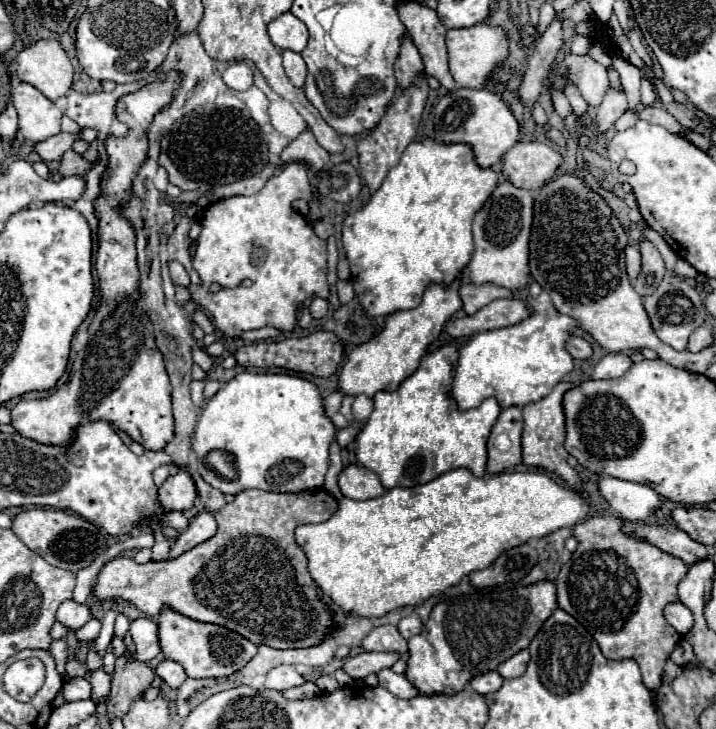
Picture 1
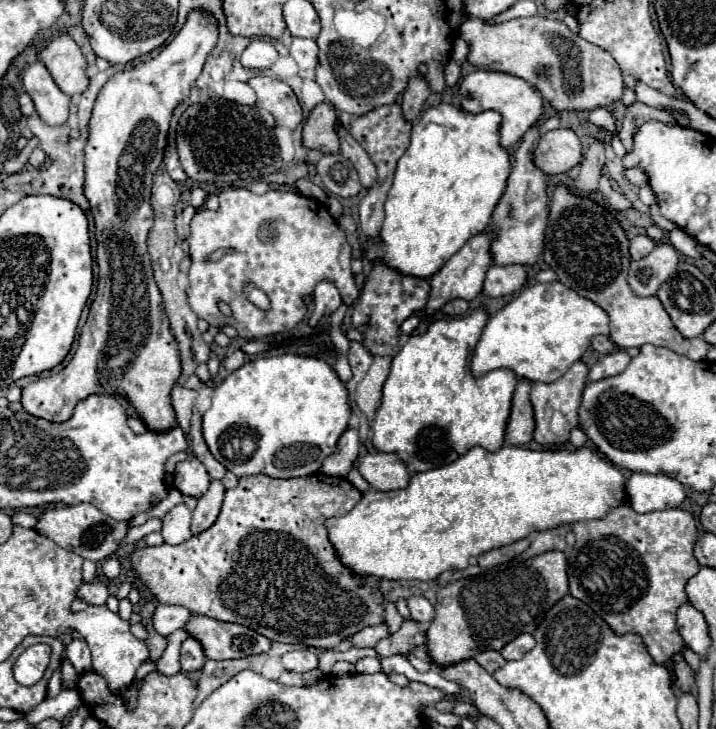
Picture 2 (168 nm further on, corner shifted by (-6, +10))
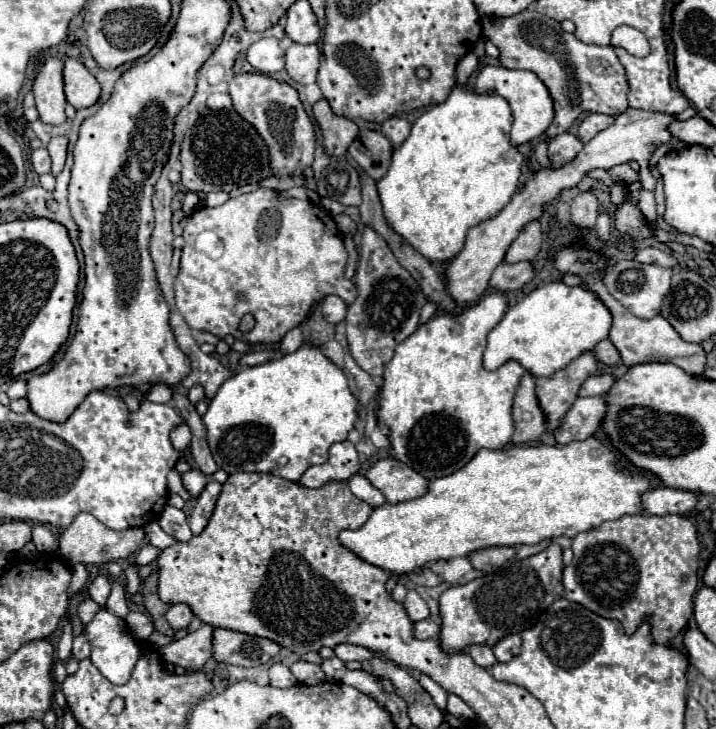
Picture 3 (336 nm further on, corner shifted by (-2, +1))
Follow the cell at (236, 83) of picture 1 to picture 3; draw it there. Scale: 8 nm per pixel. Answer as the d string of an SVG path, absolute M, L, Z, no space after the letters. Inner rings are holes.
M274 37L256 41L248 49L246 59L254 69L258 69L260 73L266 73L266 75L284 69L284 49L280 47L280 41Z

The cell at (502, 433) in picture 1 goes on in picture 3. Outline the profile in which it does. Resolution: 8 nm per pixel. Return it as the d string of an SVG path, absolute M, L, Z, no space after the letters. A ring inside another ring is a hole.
M524 373L514 397L514 423L516 431L514 443L530 443L536 441L546 429L546 415L538 405L536 397L536 377L532 373Z

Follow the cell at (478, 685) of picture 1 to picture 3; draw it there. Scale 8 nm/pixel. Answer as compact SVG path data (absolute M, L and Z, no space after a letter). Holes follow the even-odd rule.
M470 645L470 647L466 647L466 651L482 667L490 667L496 663L496 657L488 645Z

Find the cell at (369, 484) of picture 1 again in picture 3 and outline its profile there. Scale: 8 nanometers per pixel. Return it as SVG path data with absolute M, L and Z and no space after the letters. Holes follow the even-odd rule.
M382 459L374 463L366 477L378 487L388 503L402 503L410 499L418 499L428 491L428 479L420 473L412 471L408 465L398 459Z

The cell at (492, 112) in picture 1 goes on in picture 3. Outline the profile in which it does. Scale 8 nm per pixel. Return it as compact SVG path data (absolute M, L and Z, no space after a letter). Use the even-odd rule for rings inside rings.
M486 65L476 75L474 91L476 93L496 93L510 103L512 115L514 115L510 139L514 145L522 145L522 143L528 143L528 141L540 137L554 119L554 103L548 93L548 87L532 71L506 69L502 65Z

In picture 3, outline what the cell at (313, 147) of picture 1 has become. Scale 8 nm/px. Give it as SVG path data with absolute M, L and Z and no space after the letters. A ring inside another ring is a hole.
M326 99L314 103L314 119L324 135L324 149L328 155L344 155L350 143L358 137L358 125L346 117L334 115Z

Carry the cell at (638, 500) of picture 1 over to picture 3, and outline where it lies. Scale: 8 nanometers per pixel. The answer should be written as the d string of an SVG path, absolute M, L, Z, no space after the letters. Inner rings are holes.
M658 487L642 495L642 503L650 515L684 515L696 505L696 495L692 491L672 489L672 487Z

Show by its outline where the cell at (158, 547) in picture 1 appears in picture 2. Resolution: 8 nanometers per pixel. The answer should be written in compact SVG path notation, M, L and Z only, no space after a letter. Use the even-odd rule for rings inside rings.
M178 504L174 506L164 518L162 518L162 536L166 544L182 544L186 542L192 532L190 532L190 510L186 508L186 504Z

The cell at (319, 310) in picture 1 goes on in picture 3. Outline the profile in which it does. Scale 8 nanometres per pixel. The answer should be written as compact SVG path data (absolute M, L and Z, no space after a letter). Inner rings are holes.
M328 295L322 301L322 315L324 315L324 319L328 323L340 323L340 321L344 321L346 309L348 309L348 305L340 297L336 297L336 295Z

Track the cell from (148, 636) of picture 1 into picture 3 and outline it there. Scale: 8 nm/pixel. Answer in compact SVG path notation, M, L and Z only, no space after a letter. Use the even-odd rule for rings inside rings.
M176 603L176 605L172 605L172 607L168 609L166 619L168 619L168 623L172 625L172 629L178 631L178 629L188 627L188 623L194 619L194 613L192 613L192 609L190 609L188 605Z

